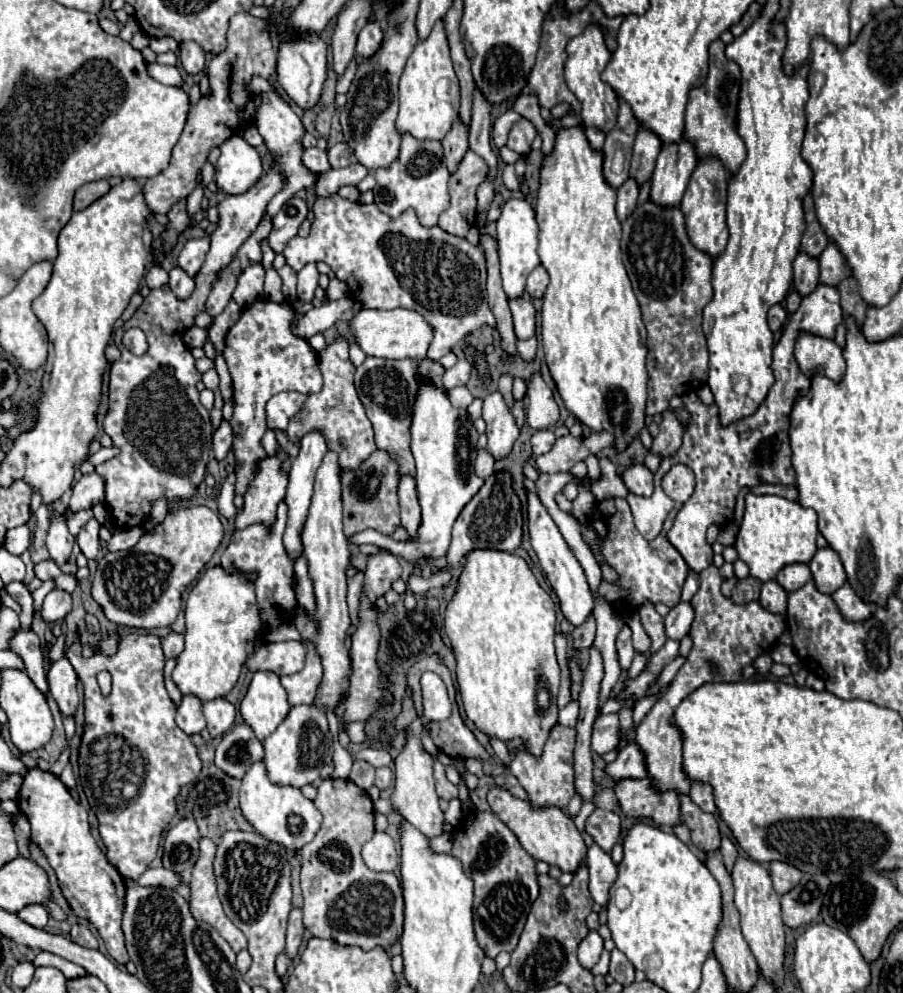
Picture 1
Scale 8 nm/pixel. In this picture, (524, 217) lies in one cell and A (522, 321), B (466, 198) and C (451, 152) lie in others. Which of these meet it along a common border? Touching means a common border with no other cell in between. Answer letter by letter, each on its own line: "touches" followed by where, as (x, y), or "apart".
A: touches (516, 298)
B: apart
C: apart

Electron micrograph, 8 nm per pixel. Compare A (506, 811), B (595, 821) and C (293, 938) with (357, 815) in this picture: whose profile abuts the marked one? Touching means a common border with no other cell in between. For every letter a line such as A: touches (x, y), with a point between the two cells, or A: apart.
A: apart
B: apart
C: touches (302, 920)

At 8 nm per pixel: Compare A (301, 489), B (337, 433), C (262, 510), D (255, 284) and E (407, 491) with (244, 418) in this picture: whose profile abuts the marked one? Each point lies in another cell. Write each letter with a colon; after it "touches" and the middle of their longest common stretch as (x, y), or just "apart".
A: apart
B: touches (321, 376)
C: touches (255, 474)
D: touches (253, 302)
E: apart

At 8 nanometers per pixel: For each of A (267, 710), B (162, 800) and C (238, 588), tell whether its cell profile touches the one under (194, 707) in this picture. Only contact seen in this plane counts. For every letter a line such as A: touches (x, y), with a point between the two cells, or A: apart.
A: apart
B: touches (178, 726)
C: touches (194, 696)

